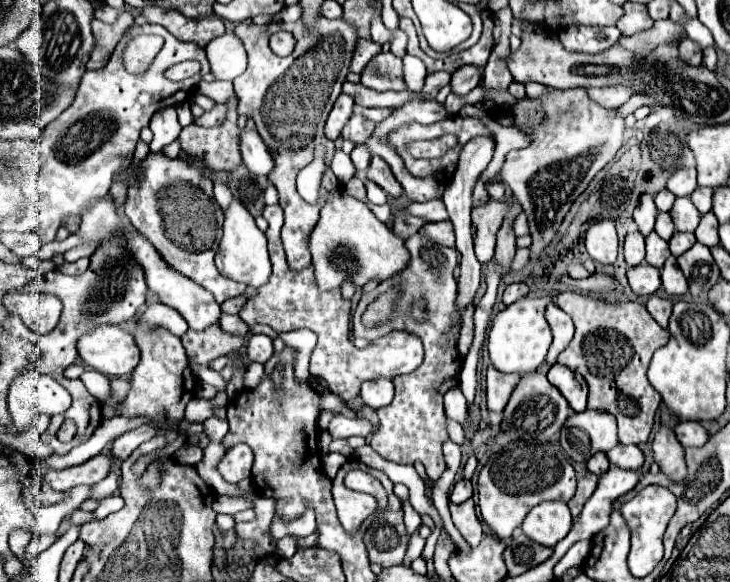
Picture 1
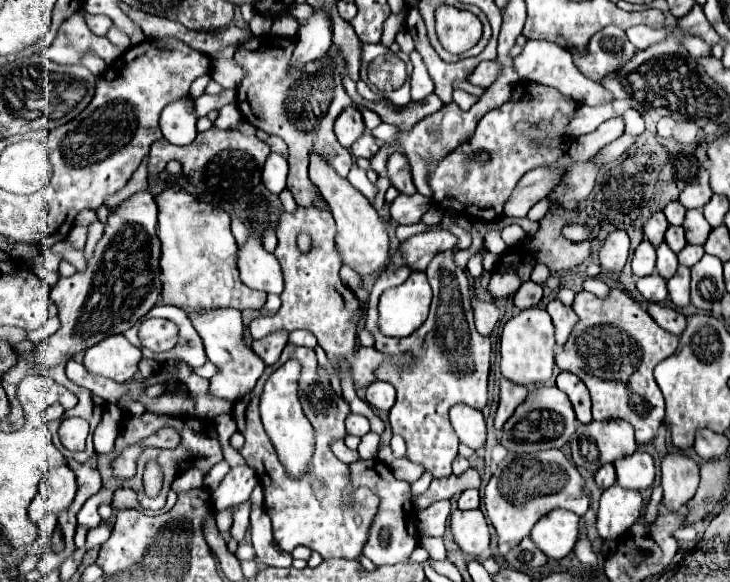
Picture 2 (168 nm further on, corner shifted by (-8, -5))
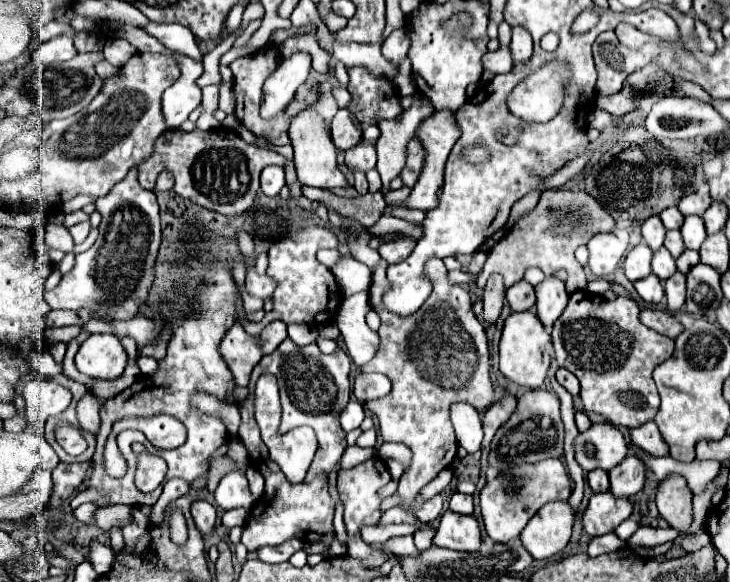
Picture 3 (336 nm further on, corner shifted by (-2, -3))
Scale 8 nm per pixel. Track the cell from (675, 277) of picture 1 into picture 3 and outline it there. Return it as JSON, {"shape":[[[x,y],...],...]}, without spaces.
{"shape":[[[676,272],[664,282],[666,288],[666,298],[668,298],[668,310],[678,312],[684,306],[686,300],[686,278],[682,272]]]}

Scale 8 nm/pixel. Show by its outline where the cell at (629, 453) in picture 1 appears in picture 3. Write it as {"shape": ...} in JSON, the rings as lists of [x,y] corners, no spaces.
{"shape":[[[630,454],[620,462],[620,466],[612,468],[608,476],[610,476],[610,492],[616,498],[630,498],[642,490],[646,480],[646,466],[642,464],[640,458]]]}

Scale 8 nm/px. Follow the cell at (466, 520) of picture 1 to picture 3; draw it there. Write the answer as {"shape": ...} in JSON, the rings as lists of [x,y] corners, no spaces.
{"shape":[[[446,512],[440,518],[434,544],[440,548],[476,552],[480,548],[480,526],[474,516],[460,516],[456,512]]]}

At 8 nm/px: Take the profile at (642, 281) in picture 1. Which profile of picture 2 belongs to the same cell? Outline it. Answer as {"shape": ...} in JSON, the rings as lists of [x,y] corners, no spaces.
{"shape":[[[650,274],[650,276],[638,278],[636,288],[648,302],[662,302],[668,296],[666,280],[660,274]]]}

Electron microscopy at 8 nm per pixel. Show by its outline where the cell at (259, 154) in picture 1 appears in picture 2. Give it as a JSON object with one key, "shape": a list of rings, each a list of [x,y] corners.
{"shape":[[[270,154],[264,162],[264,170],[262,170],[262,184],[274,192],[280,194],[286,188],[286,174],[288,174],[288,164],[286,158],[280,154]]]}

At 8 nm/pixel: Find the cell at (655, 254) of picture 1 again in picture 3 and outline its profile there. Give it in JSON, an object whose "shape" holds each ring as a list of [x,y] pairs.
{"shape":[[[660,248],[658,252],[654,252],[652,272],[660,278],[660,282],[668,280],[676,272],[676,260],[670,256],[670,252],[666,248]]]}

